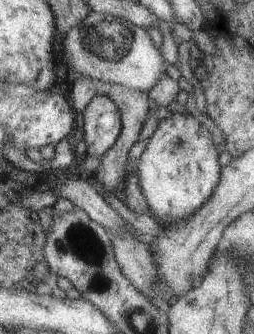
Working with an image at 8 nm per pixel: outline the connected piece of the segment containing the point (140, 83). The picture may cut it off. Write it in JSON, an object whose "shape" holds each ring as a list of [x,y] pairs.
{"shape":[[[116,16],[113,21],[120,23],[120,34],[124,36],[124,40],[128,40],[130,48],[128,52],[123,54],[122,58],[118,60],[104,60],[102,56],[90,52],[88,44],[82,40],[84,36],[80,34],[82,26],[76,24],[73,28],[68,30],[65,38],[62,40],[64,46],[64,64],[68,66],[69,70],[77,72],[78,75],[86,77],[88,80],[101,81],[102,83],[115,83],[130,89],[149,91],[149,88],[156,85],[159,77],[166,73],[165,61],[160,54],[160,50],[154,46],[154,42],[150,39],[146,29],[142,29],[132,24],[129,20]]]}

